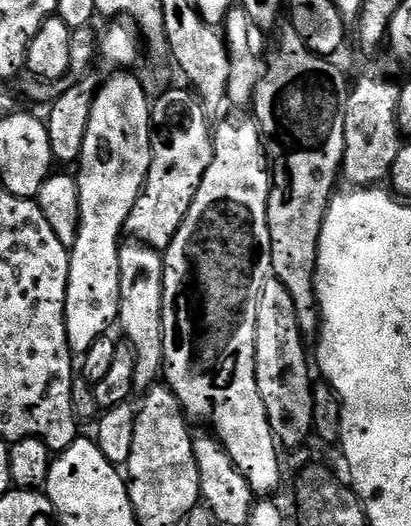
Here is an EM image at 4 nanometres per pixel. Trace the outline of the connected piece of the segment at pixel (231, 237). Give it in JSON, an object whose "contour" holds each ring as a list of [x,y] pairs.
{"contour":[[[251,119],[224,120],[215,125],[212,134],[212,161],[194,194],[194,202],[190,202],[190,210],[182,222],[182,226],[169,242],[164,257],[164,289],[162,290],[162,350],[164,351],[163,383],[178,398],[184,408],[185,416],[193,421],[205,420],[214,435],[222,442],[226,454],[238,466],[242,478],[252,487],[253,493],[272,494],[281,487],[280,456],[276,453],[278,441],[272,433],[272,427],[266,414],[266,406],[262,402],[262,394],[258,394],[258,378],[256,377],[256,327],[258,326],[258,298],[265,280],[272,271],[272,243],[268,229],[268,189],[270,187],[270,161],[264,151],[259,127]]]}

